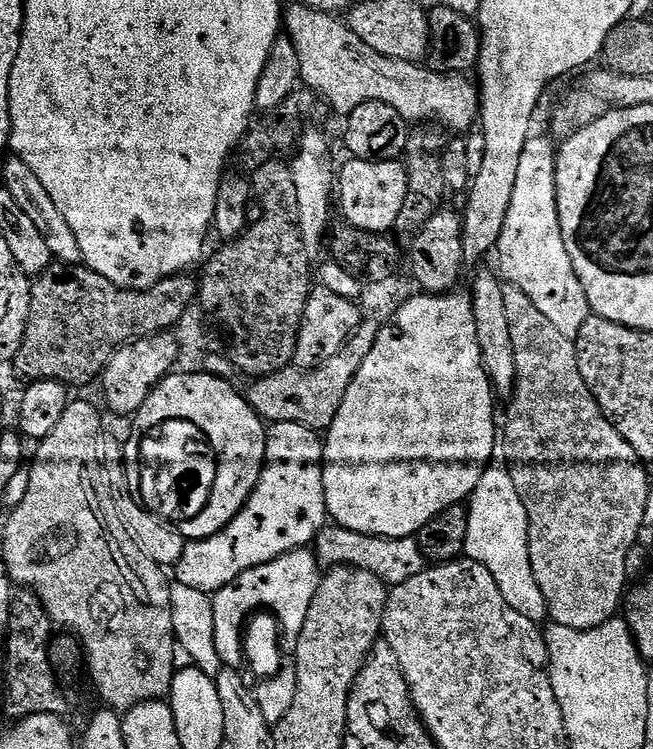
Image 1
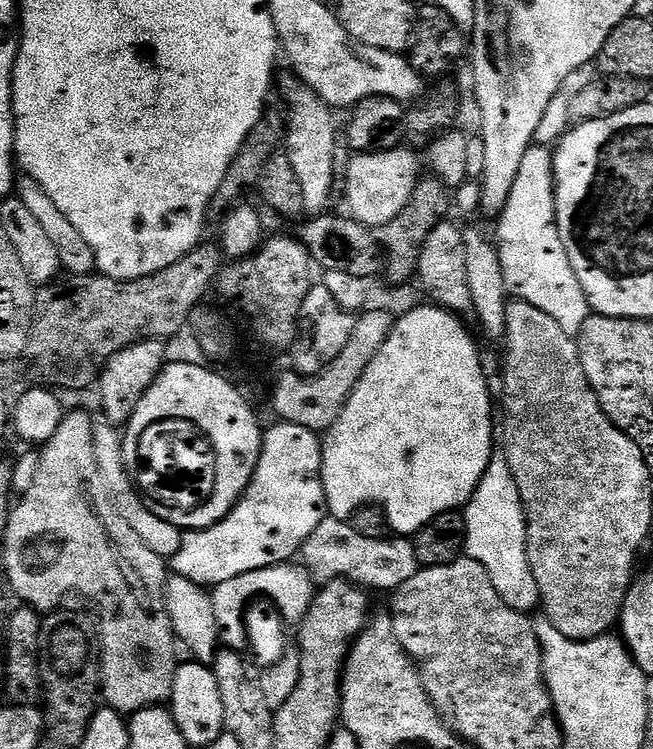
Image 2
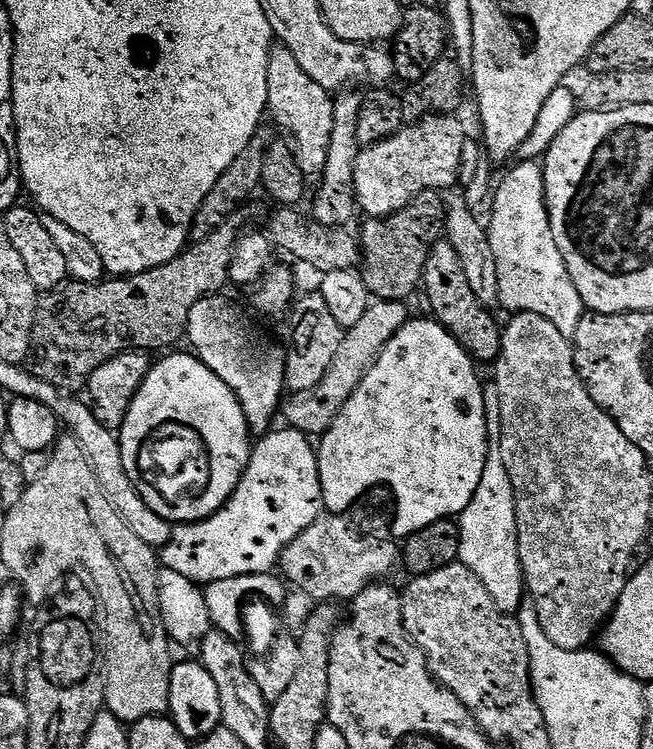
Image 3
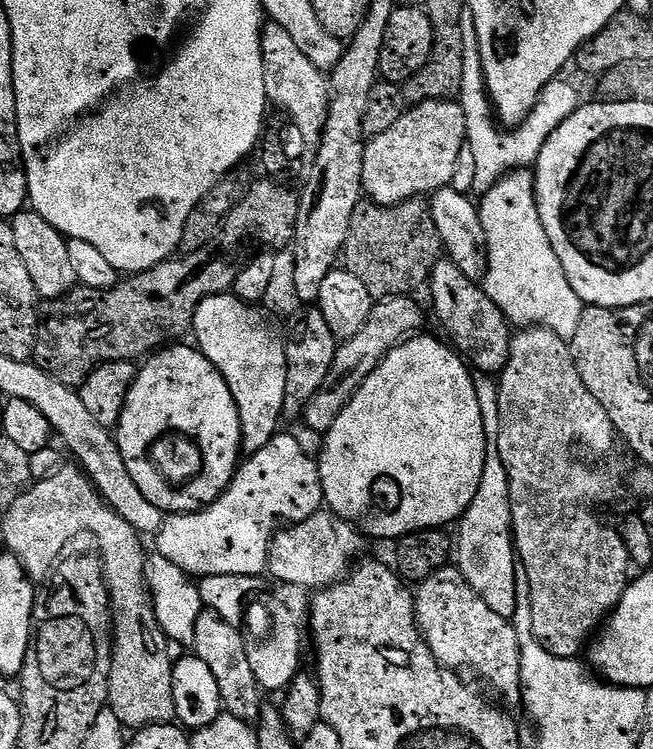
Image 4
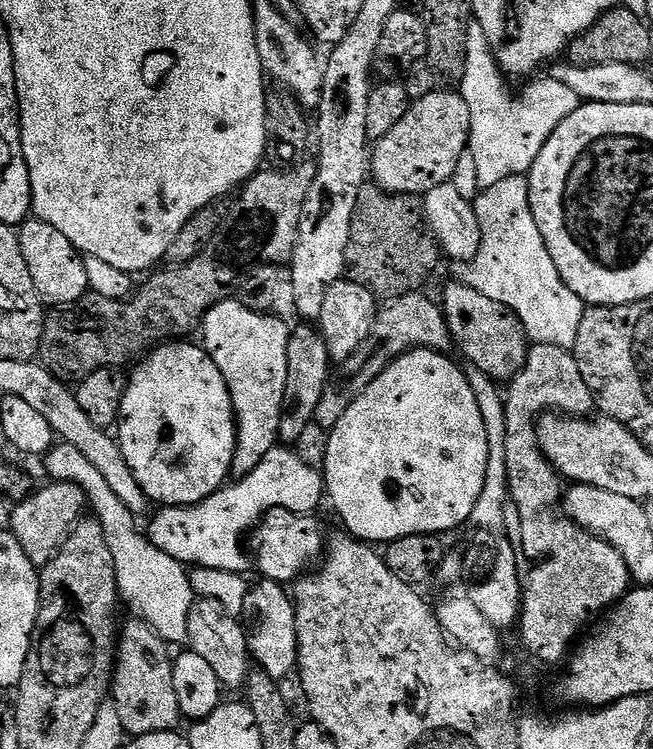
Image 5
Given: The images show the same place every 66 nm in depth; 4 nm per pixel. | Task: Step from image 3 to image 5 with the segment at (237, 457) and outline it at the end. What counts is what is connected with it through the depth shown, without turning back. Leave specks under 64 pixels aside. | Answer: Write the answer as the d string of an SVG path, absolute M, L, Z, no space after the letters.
M165 342L151 349L135 365L135 368L137 367L136 373L131 373L128 376L128 385L124 391L122 406L120 407L120 419L118 421L120 452L126 458L134 478L138 478L138 486L142 486L142 490L148 495L149 501L156 503L157 500L157 505L160 506L191 506L193 504L200 504L206 498L210 498L214 493L220 491L221 488L225 487L226 481L229 479L232 471L234 450L236 449L236 422L232 415L230 390L218 370L218 366L214 366L214 362L209 358L208 353L204 351L203 347L199 343L188 343L192 342Z

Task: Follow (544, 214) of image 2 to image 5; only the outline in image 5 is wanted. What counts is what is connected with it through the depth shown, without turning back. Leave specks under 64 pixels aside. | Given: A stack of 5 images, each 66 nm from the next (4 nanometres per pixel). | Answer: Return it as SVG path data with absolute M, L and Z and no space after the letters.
M527 175L503 178L481 191L474 207L480 227L480 249L475 260L465 267L468 269L462 276L463 283L509 308L522 322L529 341L571 350L576 345L586 305L566 286L558 266L554 266L554 258L550 258L550 250L546 250L530 210Z

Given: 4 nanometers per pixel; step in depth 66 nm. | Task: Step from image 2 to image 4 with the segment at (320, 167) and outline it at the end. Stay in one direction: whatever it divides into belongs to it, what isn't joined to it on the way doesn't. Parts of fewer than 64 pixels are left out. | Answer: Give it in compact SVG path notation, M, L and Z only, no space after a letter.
M268 22L265 23L261 33L262 66L266 78L266 94L268 103L273 109L281 108L292 119L294 127L300 131L300 136L316 150L320 147L320 139L326 126L328 117L328 76L302 50L282 26Z

